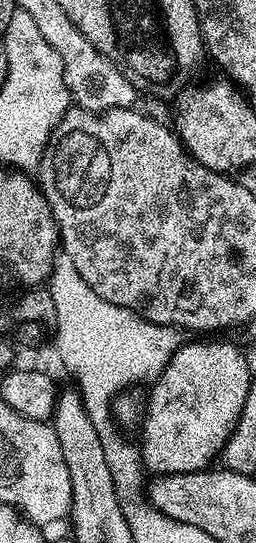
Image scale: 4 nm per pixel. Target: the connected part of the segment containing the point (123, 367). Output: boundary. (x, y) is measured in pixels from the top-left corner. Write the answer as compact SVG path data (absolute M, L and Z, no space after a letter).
M63 253L57 254L46 289L56 310L54 324L60 359L65 369L80 382L78 390L106 449L106 465L110 465L110 477L114 477L116 494L121 497L132 495L140 486L140 490L145 486L146 472L139 446L131 447L119 435L121 432L114 422L114 400L121 391L136 385L132 383L147 384L164 372L180 348L181 328L151 323L122 305L114 305L98 297L98 293L94 293L94 289L82 281L82 273L74 269L74 261Z

